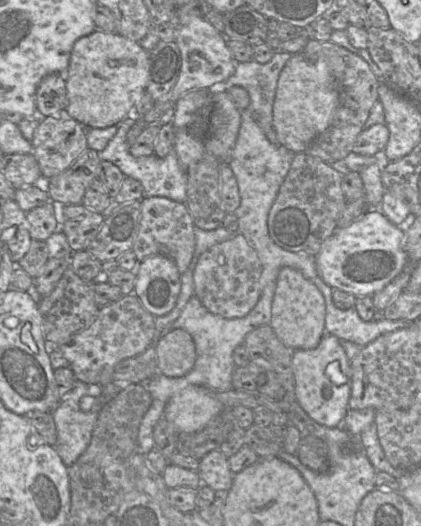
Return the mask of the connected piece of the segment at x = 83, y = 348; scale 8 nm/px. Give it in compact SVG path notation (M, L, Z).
M135 294L124 295L118 301L100 307L97 318L88 328L73 335L57 348L69 362L77 380L104 386L112 382L112 372L116 364L141 354L155 344L158 332L154 320L155 316L143 307Z

